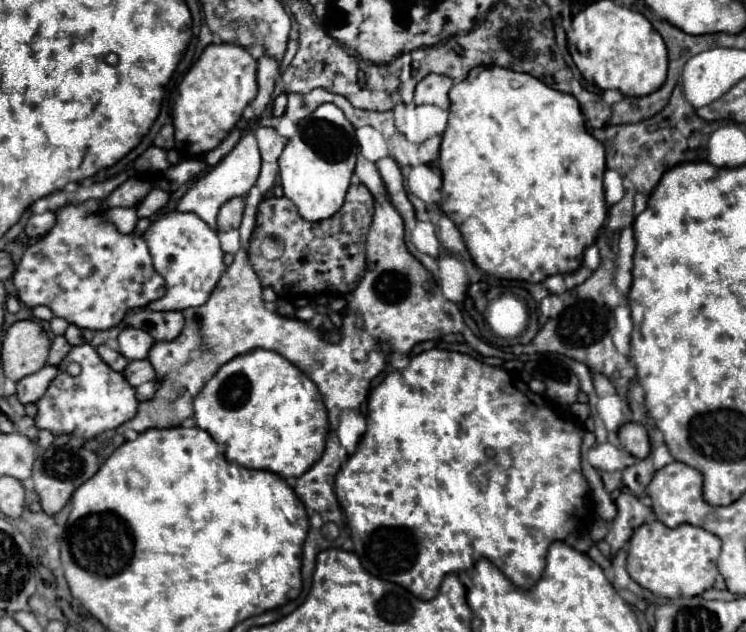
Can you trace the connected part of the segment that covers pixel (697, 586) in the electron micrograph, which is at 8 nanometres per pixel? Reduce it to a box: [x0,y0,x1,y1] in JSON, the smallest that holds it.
[627,520,721,598]

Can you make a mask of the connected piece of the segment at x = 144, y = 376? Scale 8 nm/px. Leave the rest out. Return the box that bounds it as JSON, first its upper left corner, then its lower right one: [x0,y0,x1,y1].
[123,360,157,386]

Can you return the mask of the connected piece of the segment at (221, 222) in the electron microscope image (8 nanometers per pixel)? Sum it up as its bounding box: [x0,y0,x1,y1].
[217,196,245,232]

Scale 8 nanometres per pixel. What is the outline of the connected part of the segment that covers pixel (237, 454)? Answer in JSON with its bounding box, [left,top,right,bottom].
[193,348,329,478]

